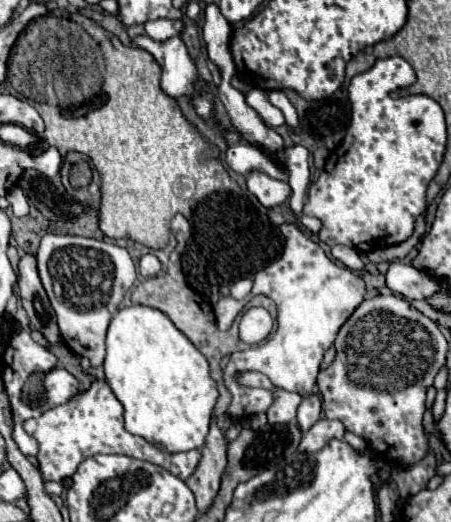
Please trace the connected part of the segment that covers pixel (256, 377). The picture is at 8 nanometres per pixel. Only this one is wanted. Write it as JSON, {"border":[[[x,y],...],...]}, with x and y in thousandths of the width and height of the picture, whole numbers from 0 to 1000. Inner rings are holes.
{"border":[[[543,711],[543,715],[525,715],[525,734],[539,741],[605,741],[601,730],[570,711]]]}

